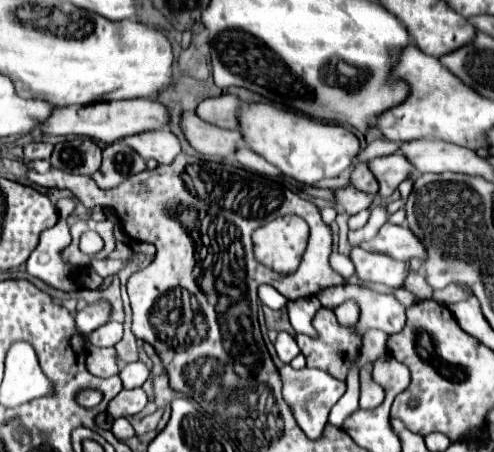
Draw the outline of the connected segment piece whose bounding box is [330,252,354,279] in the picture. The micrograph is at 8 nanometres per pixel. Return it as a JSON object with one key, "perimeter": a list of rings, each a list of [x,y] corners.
{"perimeter":[[[332,252],[330,256],[331,267],[340,273],[345,279],[348,278],[348,268],[354,267],[349,257],[344,256],[338,252]]]}

